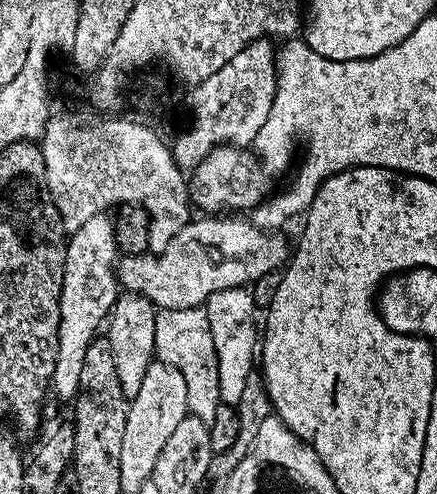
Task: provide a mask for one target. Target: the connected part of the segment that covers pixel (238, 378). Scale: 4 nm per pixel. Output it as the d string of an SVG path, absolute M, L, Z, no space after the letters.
M233 286L210 294L205 303L209 316L209 332L212 333L213 348L217 358L217 388L222 405L235 406L241 400L241 391L257 362L257 326L255 330L255 313L257 307L250 289Z

